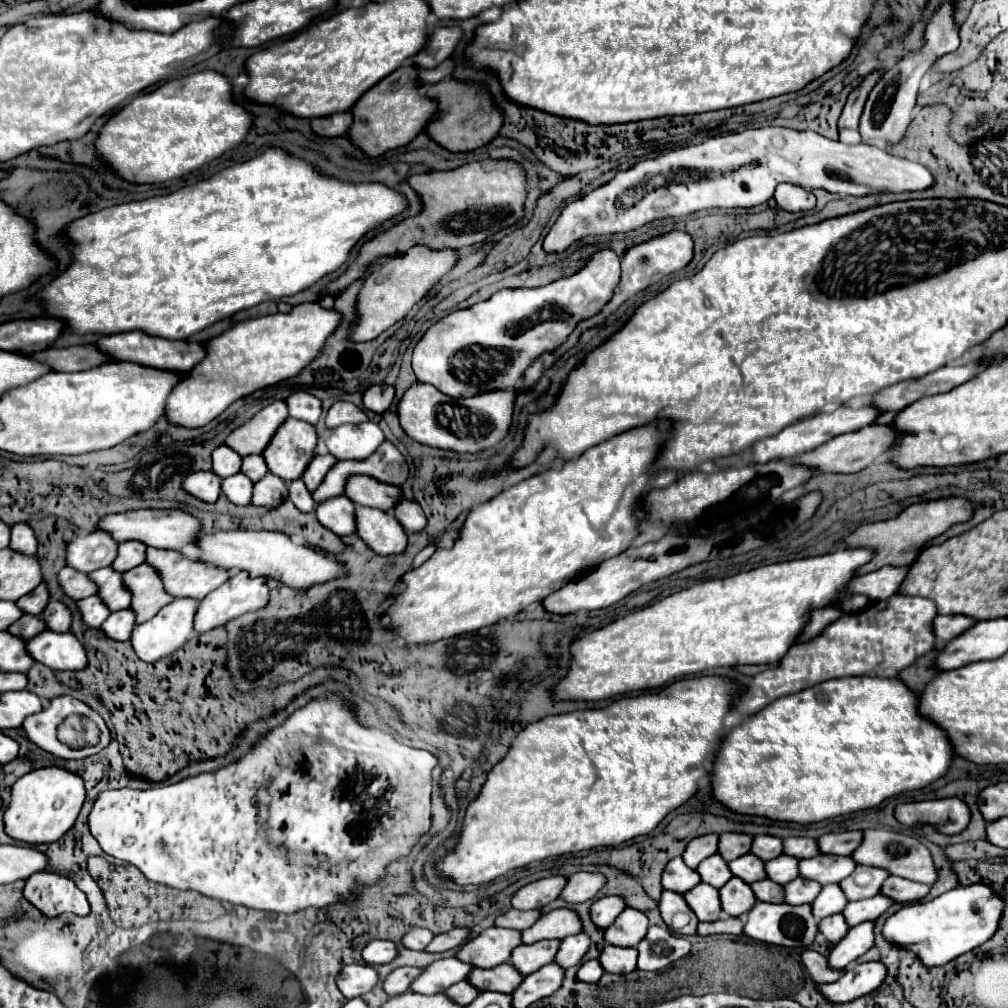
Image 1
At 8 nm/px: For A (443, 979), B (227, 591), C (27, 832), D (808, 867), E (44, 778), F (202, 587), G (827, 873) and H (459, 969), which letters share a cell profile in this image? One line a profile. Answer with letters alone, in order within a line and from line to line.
A H
B
C E
D G
F

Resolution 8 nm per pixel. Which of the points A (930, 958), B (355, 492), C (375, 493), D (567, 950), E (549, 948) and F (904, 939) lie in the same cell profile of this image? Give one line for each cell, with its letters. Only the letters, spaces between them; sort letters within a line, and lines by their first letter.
A F
B C
D
E

